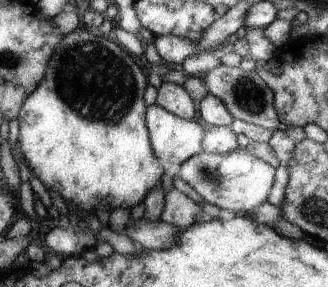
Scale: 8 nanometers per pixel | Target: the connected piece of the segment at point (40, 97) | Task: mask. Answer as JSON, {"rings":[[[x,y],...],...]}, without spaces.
{"rings":[[[83,27],[69,33],[64,38],[64,42],[61,43],[56,55],[53,56],[52,62],[49,63],[45,78],[41,81],[40,86],[37,87],[37,90],[25,99],[20,110],[20,115],[17,118],[19,122],[19,141],[17,144],[19,145],[29,170],[43,182],[47,192],[48,190],[58,192],[64,201],[70,200],[70,204],[75,206],[78,210],[93,215],[95,214],[94,211],[102,202],[106,203],[111,211],[114,208],[131,210],[135,208],[135,206],[139,206],[139,204],[144,204],[146,197],[154,189],[161,187],[161,184],[163,184],[163,176],[165,176],[165,170],[167,168],[165,168],[164,164],[157,158],[147,125],[148,106],[145,106],[145,98],[143,98],[143,94],[145,94],[145,90],[147,90],[147,84],[149,84],[149,80],[147,80],[145,72],[141,70],[141,66],[139,66],[133,58],[129,58],[129,54],[127,54],[127,52],[123,50],[123,47],[119,46],[119,43],[111,36],[94,36],[89,29]]]}

